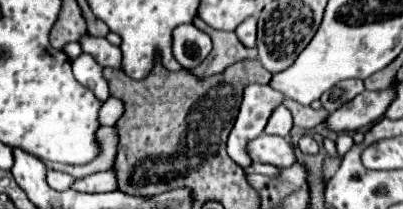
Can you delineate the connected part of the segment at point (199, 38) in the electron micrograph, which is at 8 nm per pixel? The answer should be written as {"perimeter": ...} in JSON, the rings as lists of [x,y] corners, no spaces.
{"perimeter":[[[183,23],[173,29],[173,55],[185,69],[195,69],[211,51],[211,39],[193,23]]]}

